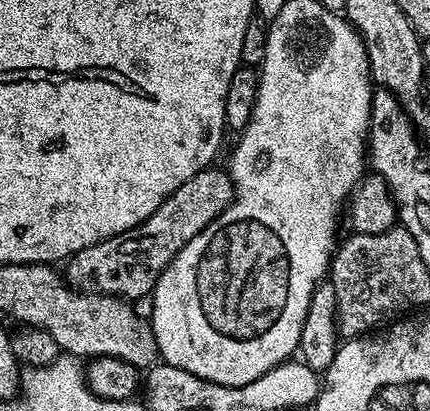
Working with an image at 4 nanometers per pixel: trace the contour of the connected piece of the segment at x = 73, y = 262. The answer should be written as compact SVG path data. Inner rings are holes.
M208 169L201 173L193 173L193 177L189 177L189 181L185 181L185 185L181 185L181 189L174 191L151 216L145 221L141 221L141 225L137 225L117 237L109 237L89 249L81 249L76 255L71 256L65 263L67 286L73 288L76 293L114 295L116 299L128 301L136 301L135 299L141 298L142 295L143 298L150 296L151 290L155 288L156 279L171 264L173 257L177 257L177 253L181 253L184 245L193 241L193 237L197 237L197 233L201 233L201 229L205 229L205 225L213 222L234 199L235 186L231 183L230 174L226 170L215 170Z

